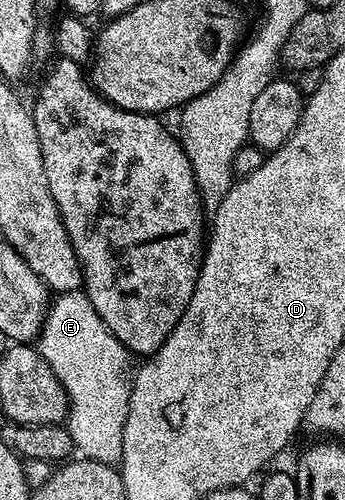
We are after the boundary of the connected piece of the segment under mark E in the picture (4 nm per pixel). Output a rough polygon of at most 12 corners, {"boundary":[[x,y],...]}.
{"boundary":[[82,291],[60,293],[36,348],[60,379],[85,460],[117,466],[130,350]]}

